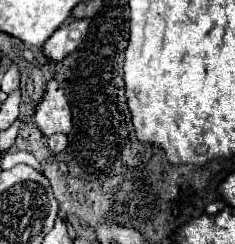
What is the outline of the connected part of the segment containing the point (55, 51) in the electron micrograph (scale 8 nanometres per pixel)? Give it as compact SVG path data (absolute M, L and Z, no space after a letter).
M67 19L45 43L43 43L43 55L49 61L61 61L67 53L75 51L79 41L83 41L83 35L87 35L89 19Z

